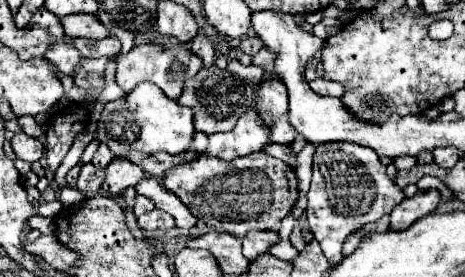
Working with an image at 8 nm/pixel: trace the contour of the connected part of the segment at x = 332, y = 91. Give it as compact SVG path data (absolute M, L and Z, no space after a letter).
M316 78L314 82L310 82L310 88L316 90L318 94L322 94L322 96L336 96L336 98L344 96L342 84L336 84L336 82L330 82L330 80L324 80L324 78Z

